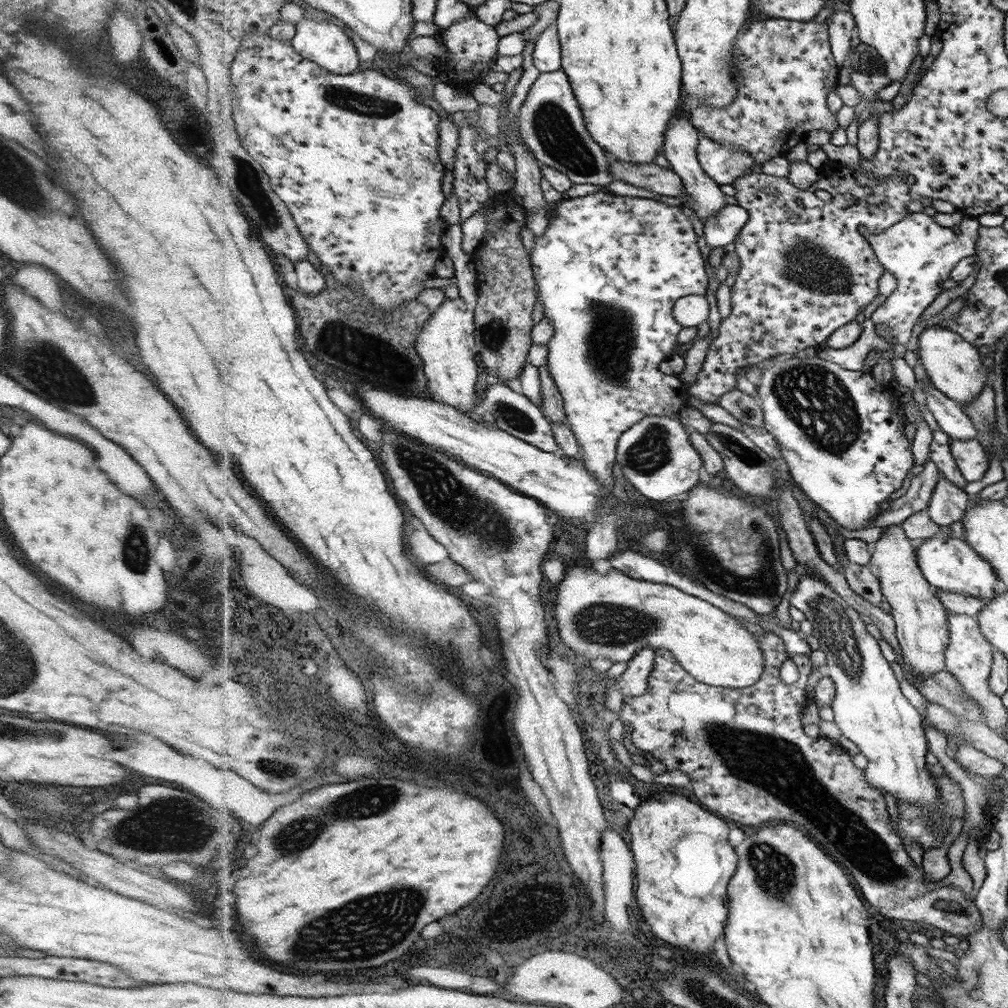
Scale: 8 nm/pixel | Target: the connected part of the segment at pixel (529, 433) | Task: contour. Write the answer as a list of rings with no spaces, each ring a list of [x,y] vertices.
[[[502,383],[489,385],[484,392],[484,398],[480,401],[480,409],[480,414],[490,414],[494,417],[494,428],[511,433],[512,436],[519,437],[520,440],[527,441],[528,444],[543,449],[544,452],[562,454],[562,447],[555,440],[552,432],[552,424],[545,418],[541,409],[536,404],[532,404],[532,401],[521,392]]]

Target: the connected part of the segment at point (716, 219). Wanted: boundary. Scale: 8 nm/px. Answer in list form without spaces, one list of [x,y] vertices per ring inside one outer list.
[[[727,204],[703,222],[703,237],[714,248],[734,243],[749,218],[750,213],[746,208],[738,204]]]

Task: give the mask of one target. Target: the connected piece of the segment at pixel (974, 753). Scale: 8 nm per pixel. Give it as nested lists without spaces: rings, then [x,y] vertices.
[[[958,745],[952,758],[970,774],[991,778],[1002,774],[1004,764],[970,745]]]

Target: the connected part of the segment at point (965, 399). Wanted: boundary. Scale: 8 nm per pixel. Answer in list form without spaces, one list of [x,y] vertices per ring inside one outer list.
[[[933,325],[926,327],[918,337],[918,360],[924,367],[927,376],[936,390],[944,395],[957,400],[960,404],[972,402],[978,395],[982,394],[984,388],[988,385],[993,386],[992,368],[986,359],[982,359],[978,349],[971,341],[964,340],[960,333],[952,332],[951,329],[945,329],[942,325]]]

